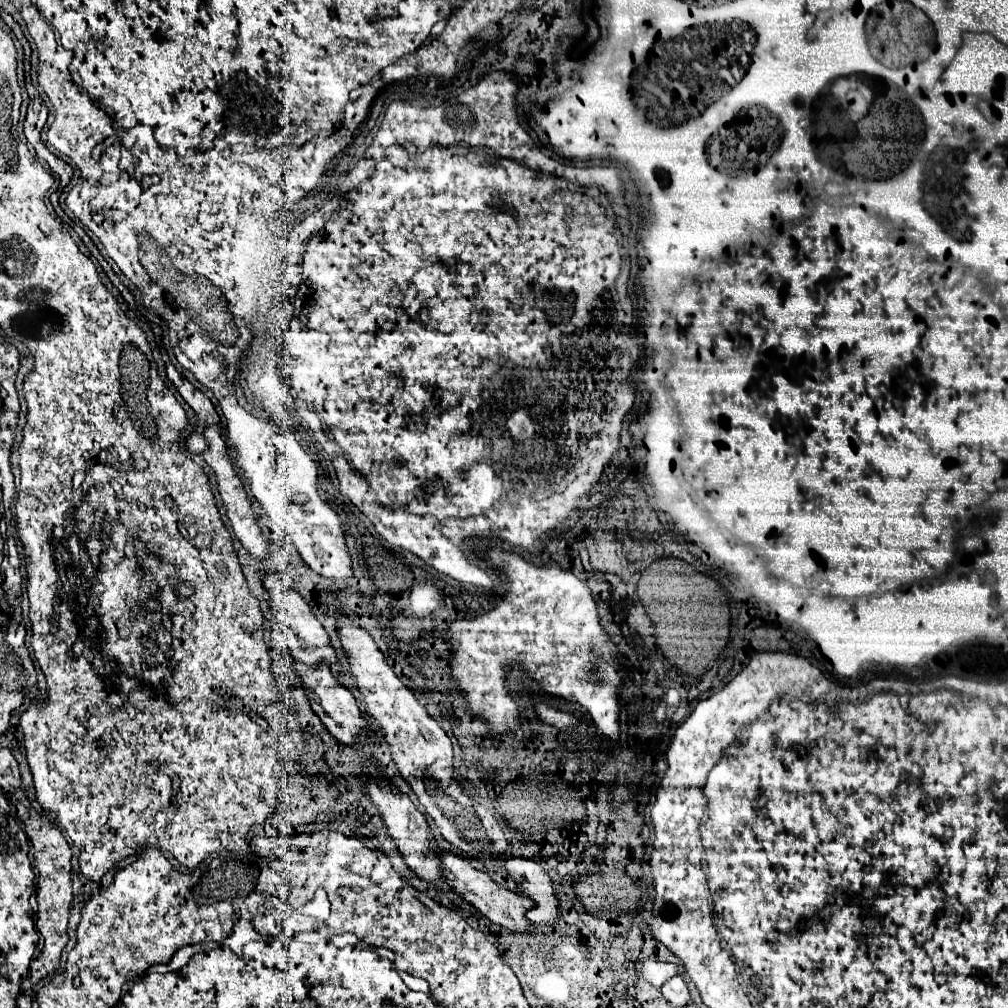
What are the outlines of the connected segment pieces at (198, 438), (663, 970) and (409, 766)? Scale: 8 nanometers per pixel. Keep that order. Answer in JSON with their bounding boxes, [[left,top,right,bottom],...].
[[185,435,207,455],[639,957,677,987],[335,607,507,857]]

